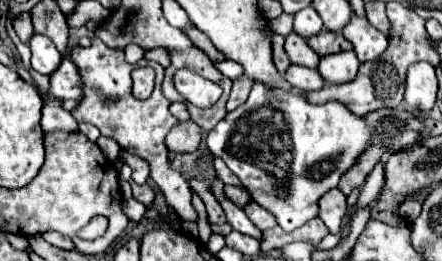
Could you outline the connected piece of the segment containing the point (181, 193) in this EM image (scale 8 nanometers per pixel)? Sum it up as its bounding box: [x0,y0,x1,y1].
[72,37,198,221]

